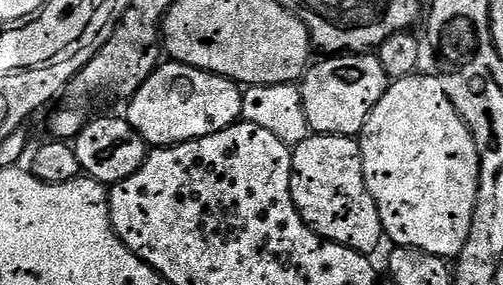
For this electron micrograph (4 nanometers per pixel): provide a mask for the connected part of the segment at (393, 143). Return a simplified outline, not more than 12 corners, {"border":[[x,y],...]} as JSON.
{"border":[[438,75],[357,139],[384,237],[455,258],[481,149]]}

